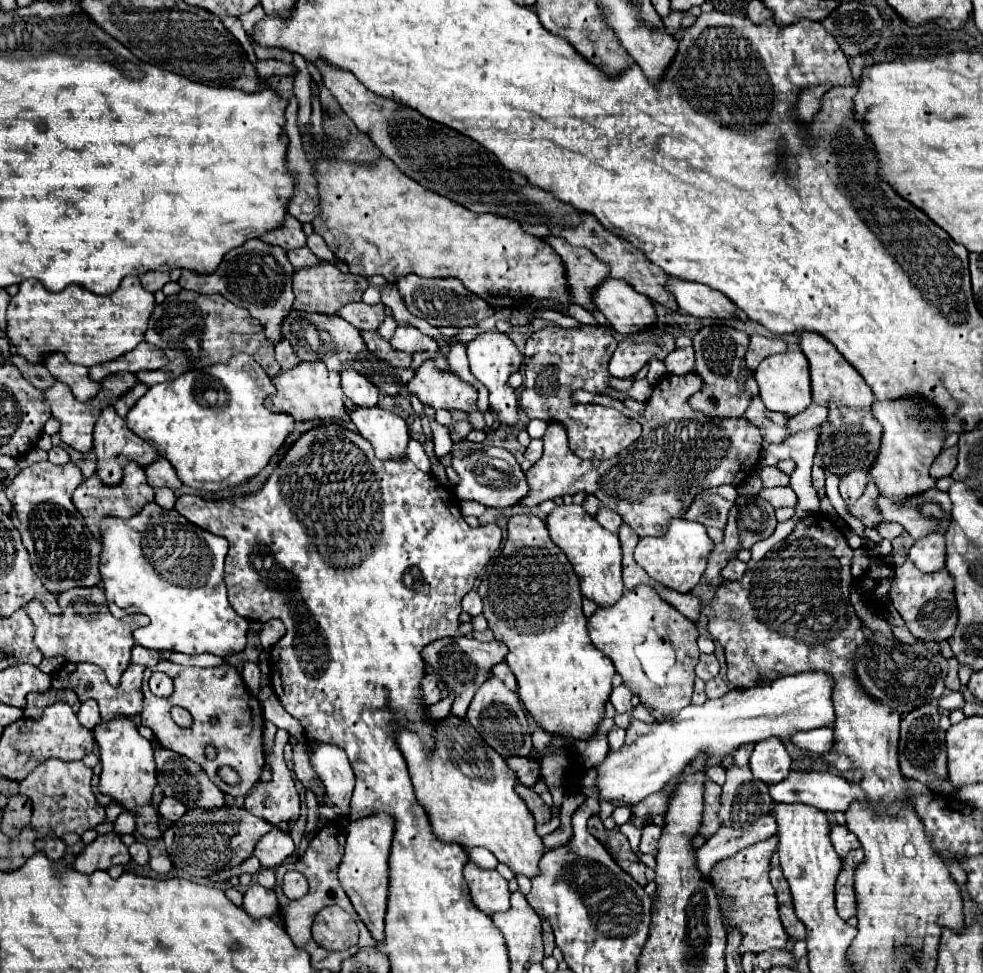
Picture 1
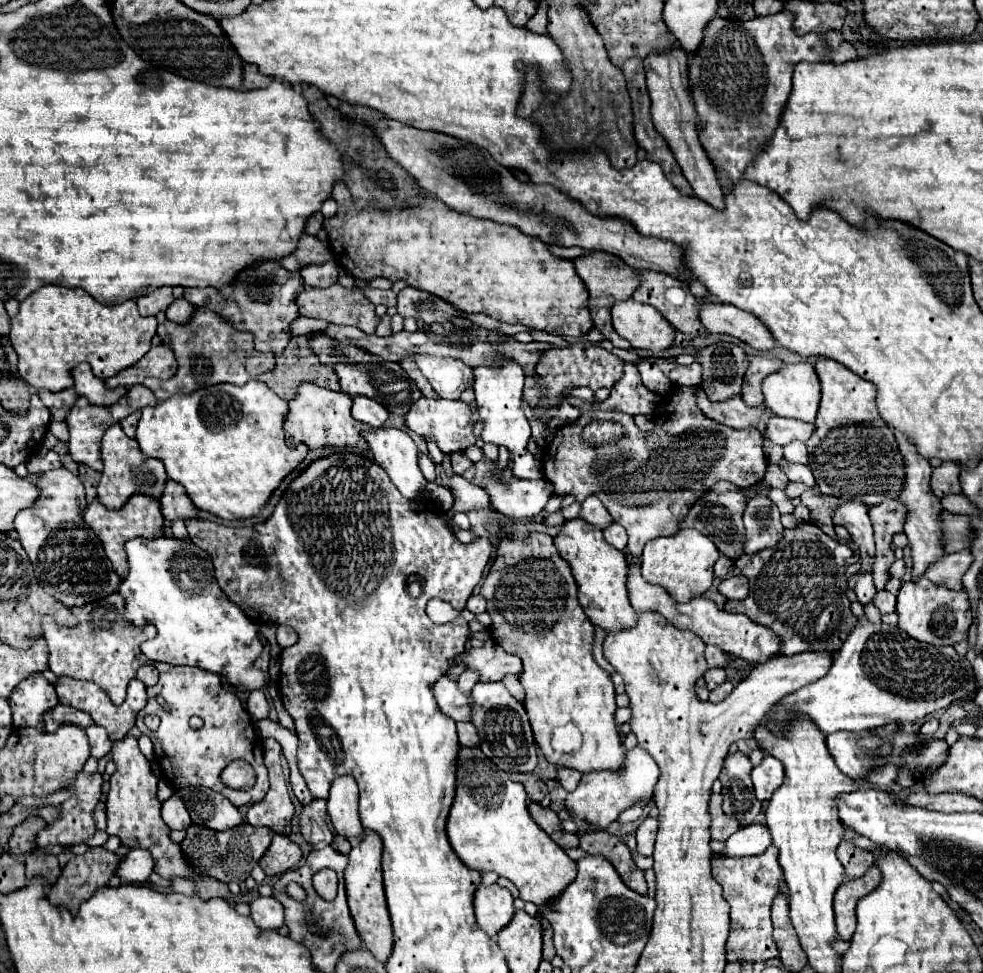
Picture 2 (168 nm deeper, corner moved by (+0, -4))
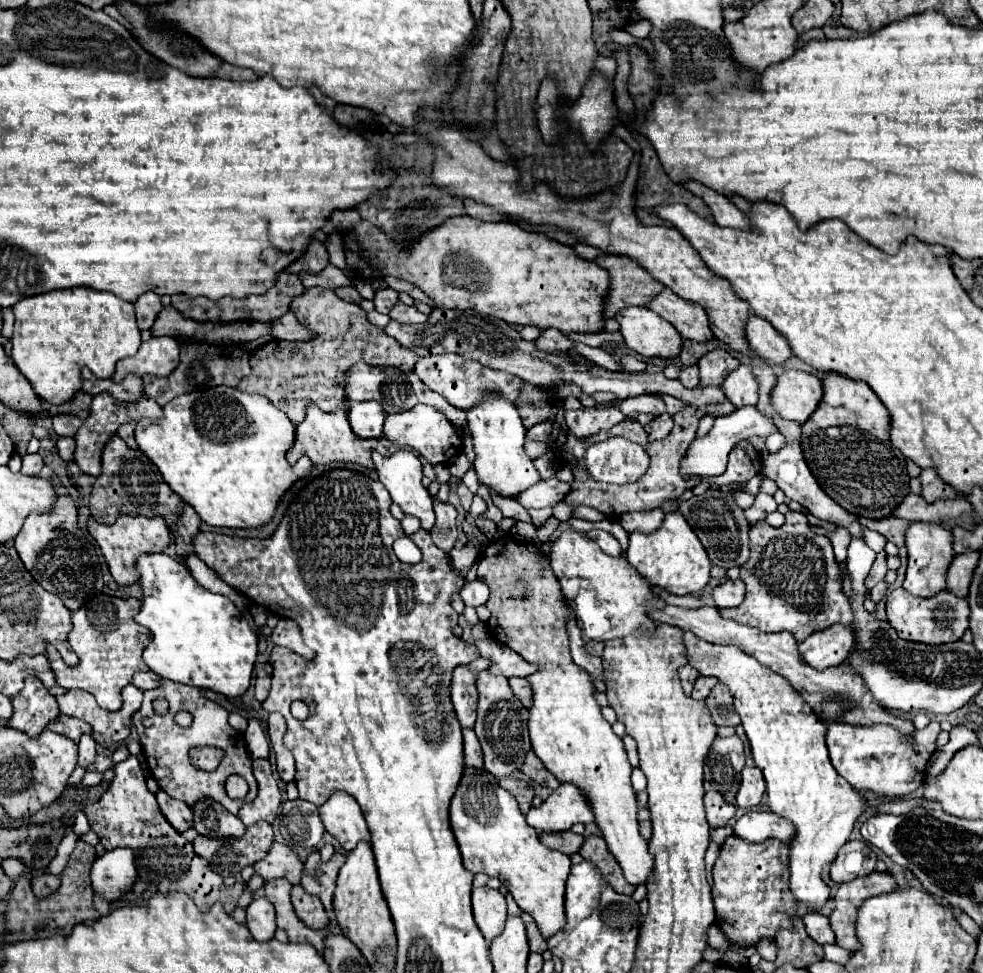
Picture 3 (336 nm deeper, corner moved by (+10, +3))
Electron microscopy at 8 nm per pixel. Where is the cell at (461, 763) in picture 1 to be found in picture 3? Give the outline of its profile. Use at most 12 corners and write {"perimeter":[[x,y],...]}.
{"perimeter":[[464,770],[450,822],[466,870],[496,876],[546,940],[570,858],[492,774]]}

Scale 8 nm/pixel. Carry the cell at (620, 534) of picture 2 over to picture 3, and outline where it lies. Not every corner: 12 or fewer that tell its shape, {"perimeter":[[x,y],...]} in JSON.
{"perimeter":[[592,530],[588,536],[610,556],[622,548],[612,534]]}

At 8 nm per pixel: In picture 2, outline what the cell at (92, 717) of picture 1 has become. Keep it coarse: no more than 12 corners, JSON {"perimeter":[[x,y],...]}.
{"perimeter":[[92,723],[86,727],[92,757],[110,753],[112,741],[104,727]]}

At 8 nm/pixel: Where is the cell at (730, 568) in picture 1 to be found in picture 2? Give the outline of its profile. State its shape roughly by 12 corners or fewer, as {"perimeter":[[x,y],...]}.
{"perimeter":[[732,575],[720,581],[726,599],[746,599],[748,579]]}

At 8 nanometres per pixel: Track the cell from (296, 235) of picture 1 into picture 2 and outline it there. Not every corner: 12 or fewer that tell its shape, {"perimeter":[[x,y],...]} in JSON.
{"perimeter":[[302,235],[296,251],[280,259],[288,271],[332,259],[326,243]]}

